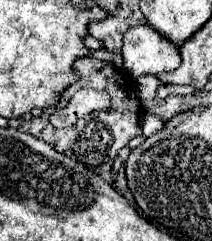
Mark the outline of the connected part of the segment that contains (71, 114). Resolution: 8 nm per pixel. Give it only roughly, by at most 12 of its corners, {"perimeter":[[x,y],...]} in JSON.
{"perimeter":[[93,88],[75,92],[69,104],[55,110],[55,128],[75,124],[91,112],[109,112],[111,96]]}

